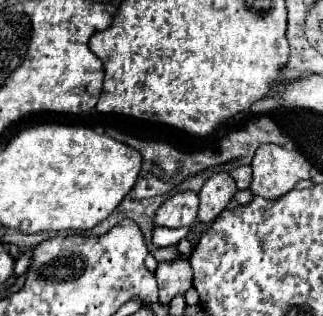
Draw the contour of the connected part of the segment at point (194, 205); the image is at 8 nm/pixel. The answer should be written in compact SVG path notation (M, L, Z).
M189 190L179 192L159 206L159 210L155 212L153 224L155 224L155 228L191 226L197 218L197 208L199 208L199 196L195 192L189 192Z

